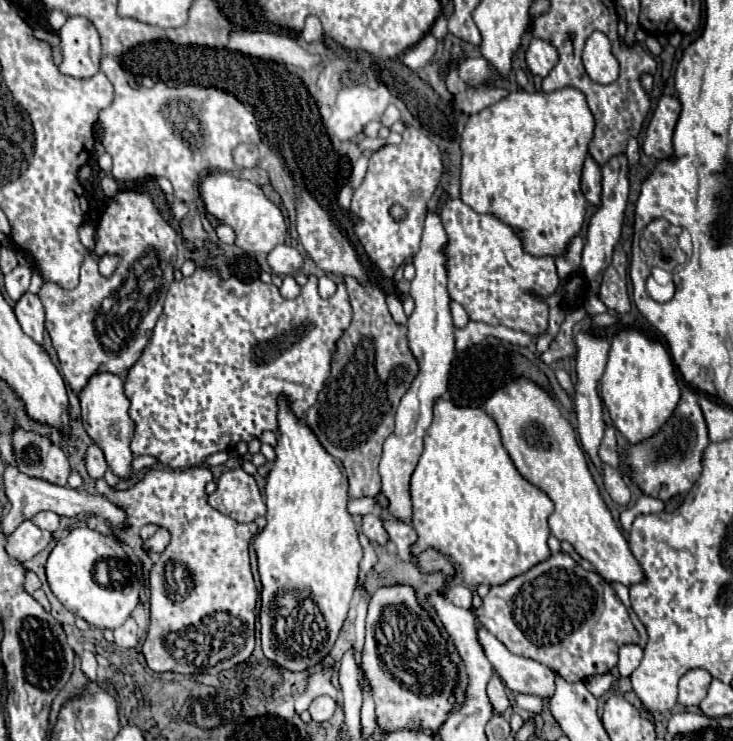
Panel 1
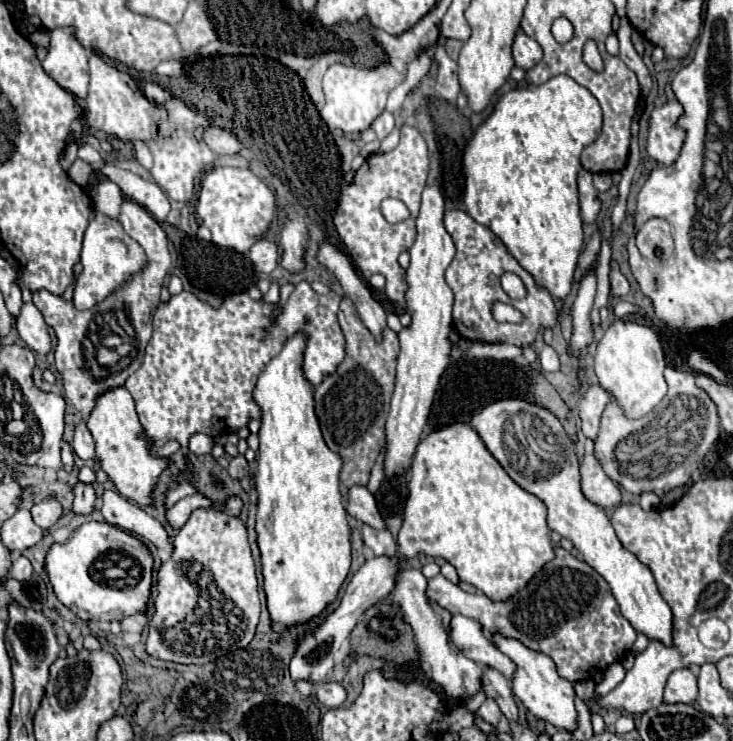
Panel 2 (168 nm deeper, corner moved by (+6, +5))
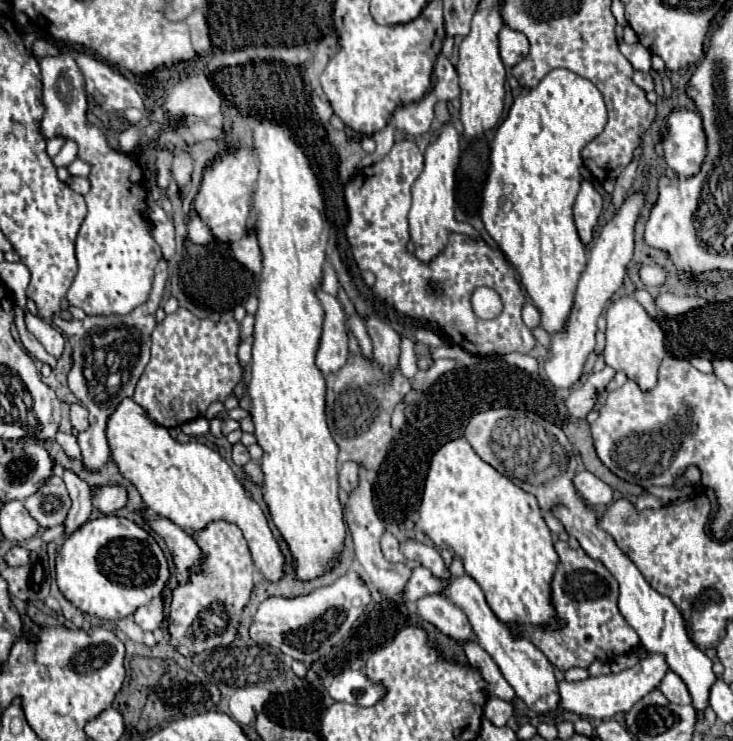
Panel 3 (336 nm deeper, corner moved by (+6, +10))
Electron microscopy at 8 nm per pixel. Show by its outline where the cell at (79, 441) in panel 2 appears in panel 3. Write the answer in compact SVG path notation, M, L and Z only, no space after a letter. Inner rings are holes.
M73 404L71 406L71 424L77 432L83 432L87 430L89 422L87 422L87 410L81 406L81 404Z

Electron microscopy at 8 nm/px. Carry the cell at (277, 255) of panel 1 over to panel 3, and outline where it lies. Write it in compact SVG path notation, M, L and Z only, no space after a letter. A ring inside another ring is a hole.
M251 230L247 232L247 236L243 236L241 240L231 244L231 252L235 256L237 262L241 262L243 266L247 266L251 272L259 274L261 272L261 250L259 250L259 242L257 242L257 234Z

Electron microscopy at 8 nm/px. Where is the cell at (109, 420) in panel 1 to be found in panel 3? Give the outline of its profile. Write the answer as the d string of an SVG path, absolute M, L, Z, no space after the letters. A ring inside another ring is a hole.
M123 398L123 402L119 402L115 414L111 414L107 420L105 432L119 472L137 488L143 502L155 514L169 518L173 524L193 532L205 528L213 520L235 522L249 544L261 576L267 580L281 578L283 556L267 526L267 518L263 516L261 508L247 498L245 488L215 450L199 442L179 444L169 436L167 428L145 418L141 406L135 404L133 398Z

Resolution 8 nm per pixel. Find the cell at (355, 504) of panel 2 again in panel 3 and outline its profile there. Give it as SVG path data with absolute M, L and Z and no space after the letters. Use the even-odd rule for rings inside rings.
M355 462L341 464L339 486L345 494L351 494L351 490L355 490L355 486L359 486L359 464L355 464Z

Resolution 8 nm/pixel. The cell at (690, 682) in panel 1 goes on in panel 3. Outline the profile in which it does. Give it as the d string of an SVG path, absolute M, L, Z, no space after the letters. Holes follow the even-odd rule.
M671 670L661 680L659 690L667 696L669 702L675 702L675 704L691 704L691 694L689 694L685 682L675 672L671 672Z

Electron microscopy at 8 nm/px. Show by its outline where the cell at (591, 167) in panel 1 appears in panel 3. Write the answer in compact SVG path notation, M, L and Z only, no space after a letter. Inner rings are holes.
M583 178L581 190L579 190L575 206L573 206L577 232L583 240L583 244L589 244L593 238L593 228L597 226L597 218L601 214L601 204L603 204L601 194L593 188L593 184L589 180Z

